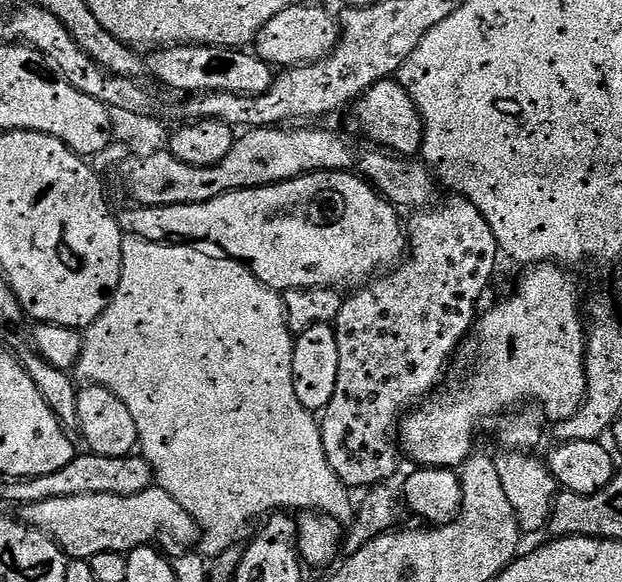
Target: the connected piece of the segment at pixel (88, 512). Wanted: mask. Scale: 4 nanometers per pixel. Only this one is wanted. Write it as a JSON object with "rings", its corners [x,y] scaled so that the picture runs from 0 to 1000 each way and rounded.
{"rings":[[[252,838],[219,852],[137,849],[71,859],[34,871],[32,890],[40,902],[85,924],[113,962],[141,962],[154,955],[154,948],[207,948],[222,938],[252,933],[252,924],[268,924],[293,938],[286,942],[305,942],[315,931],[312,890],[302,887],[302,880],[296,880],[270,845]]]}

